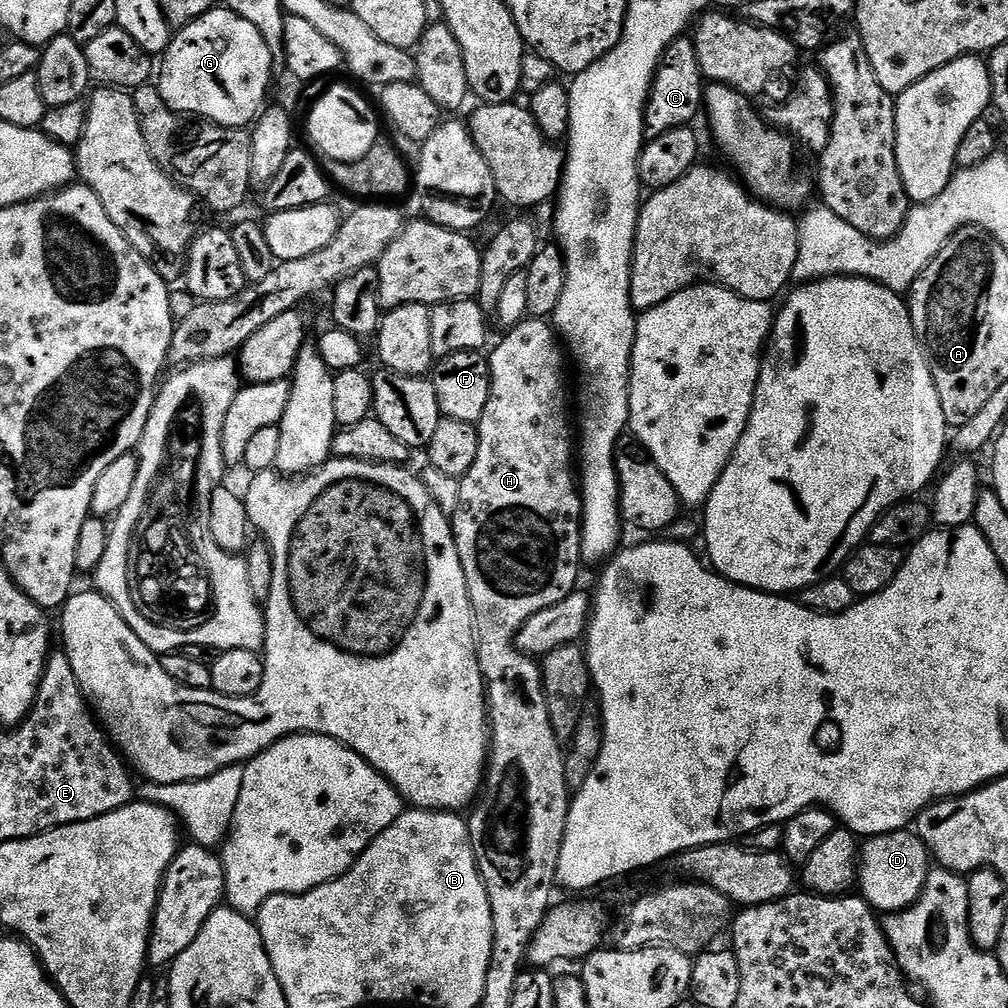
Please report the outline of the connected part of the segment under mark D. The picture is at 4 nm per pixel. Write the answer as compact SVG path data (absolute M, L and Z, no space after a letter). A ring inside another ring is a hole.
M901 830L870 836L860 849L858 892L877 913L903 912L922 894L929 871L929 850L915 831Z

